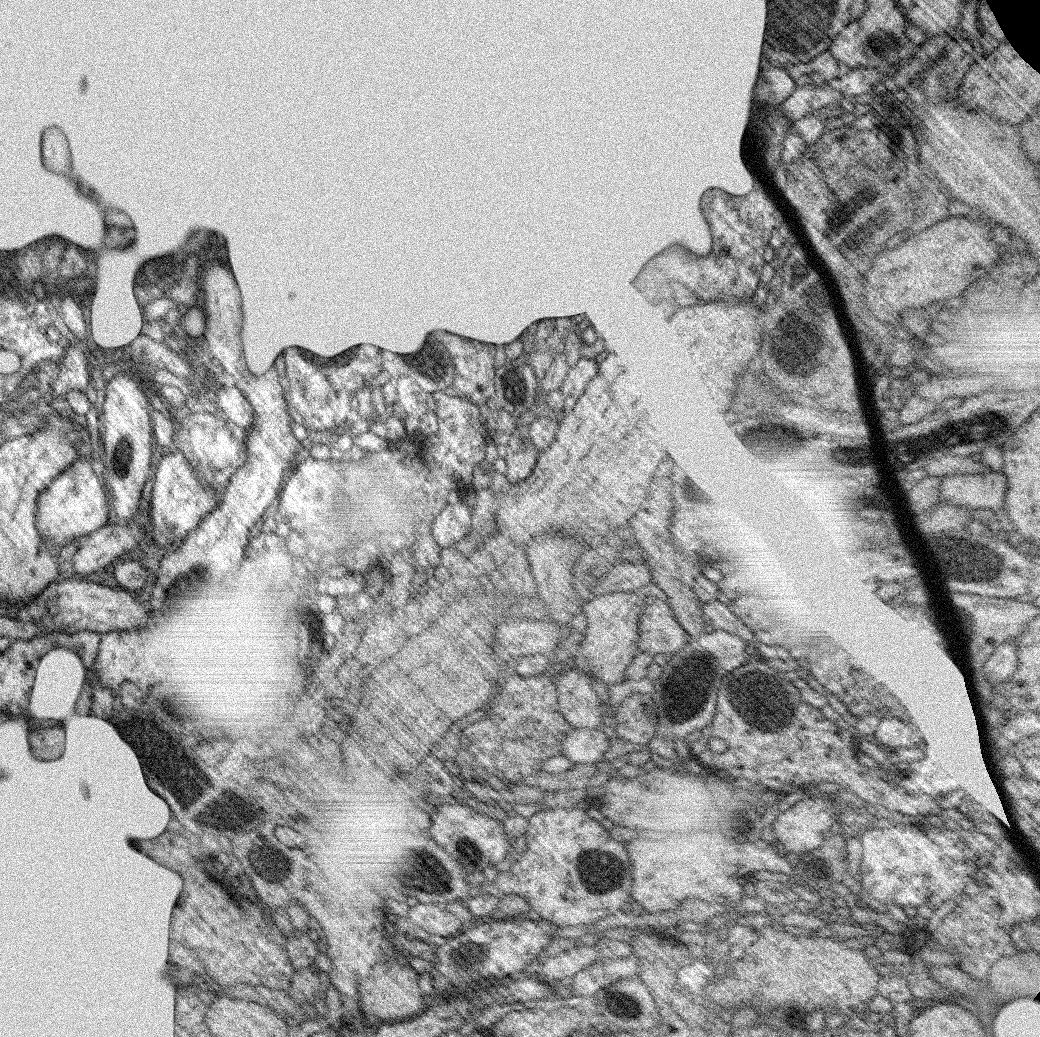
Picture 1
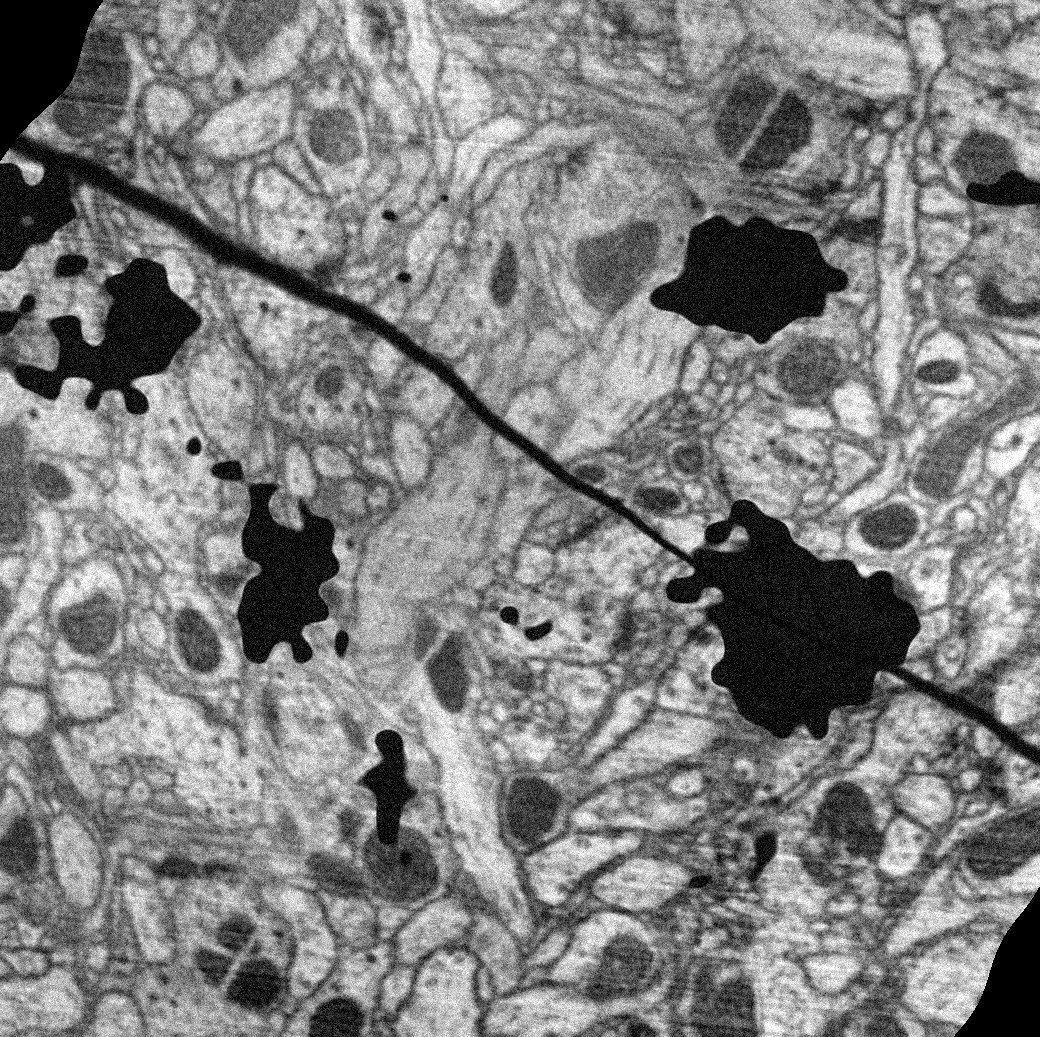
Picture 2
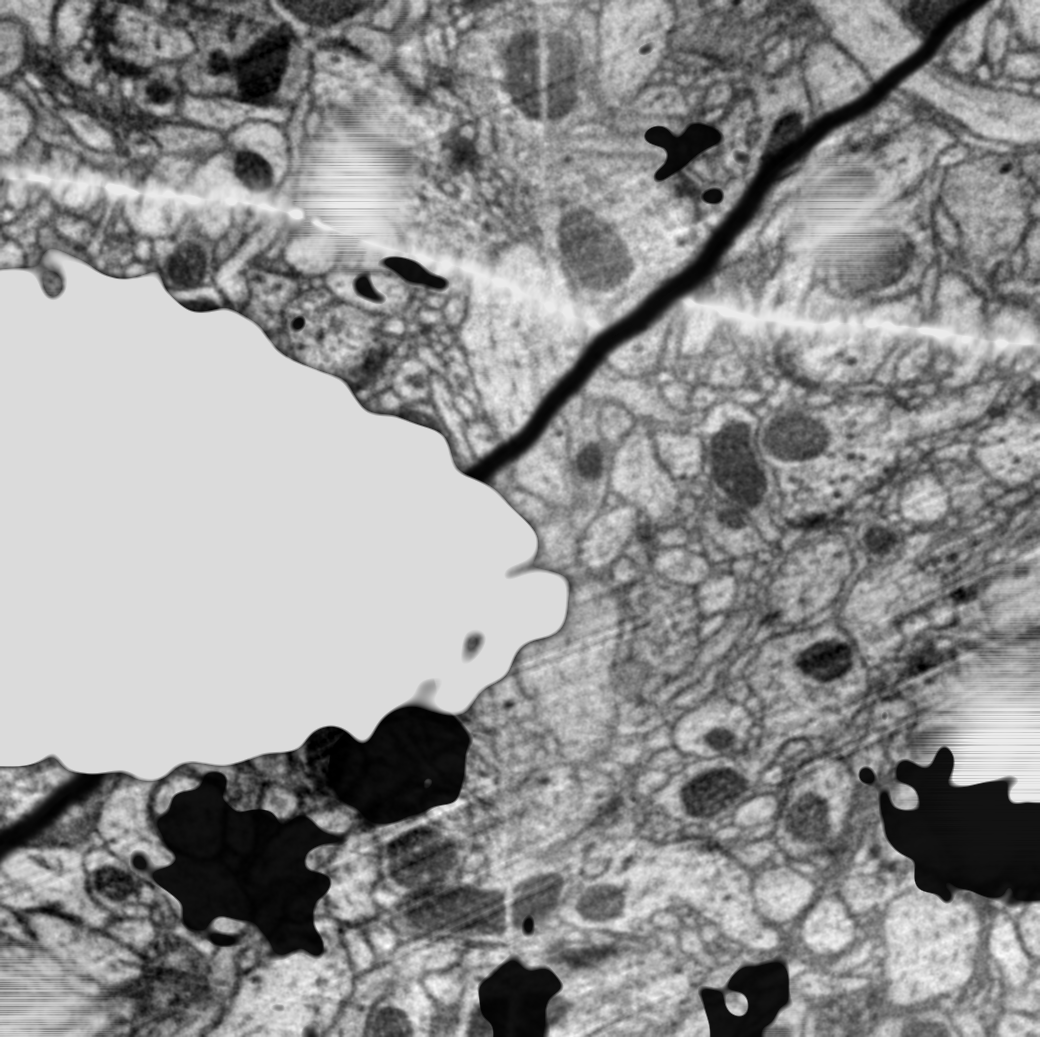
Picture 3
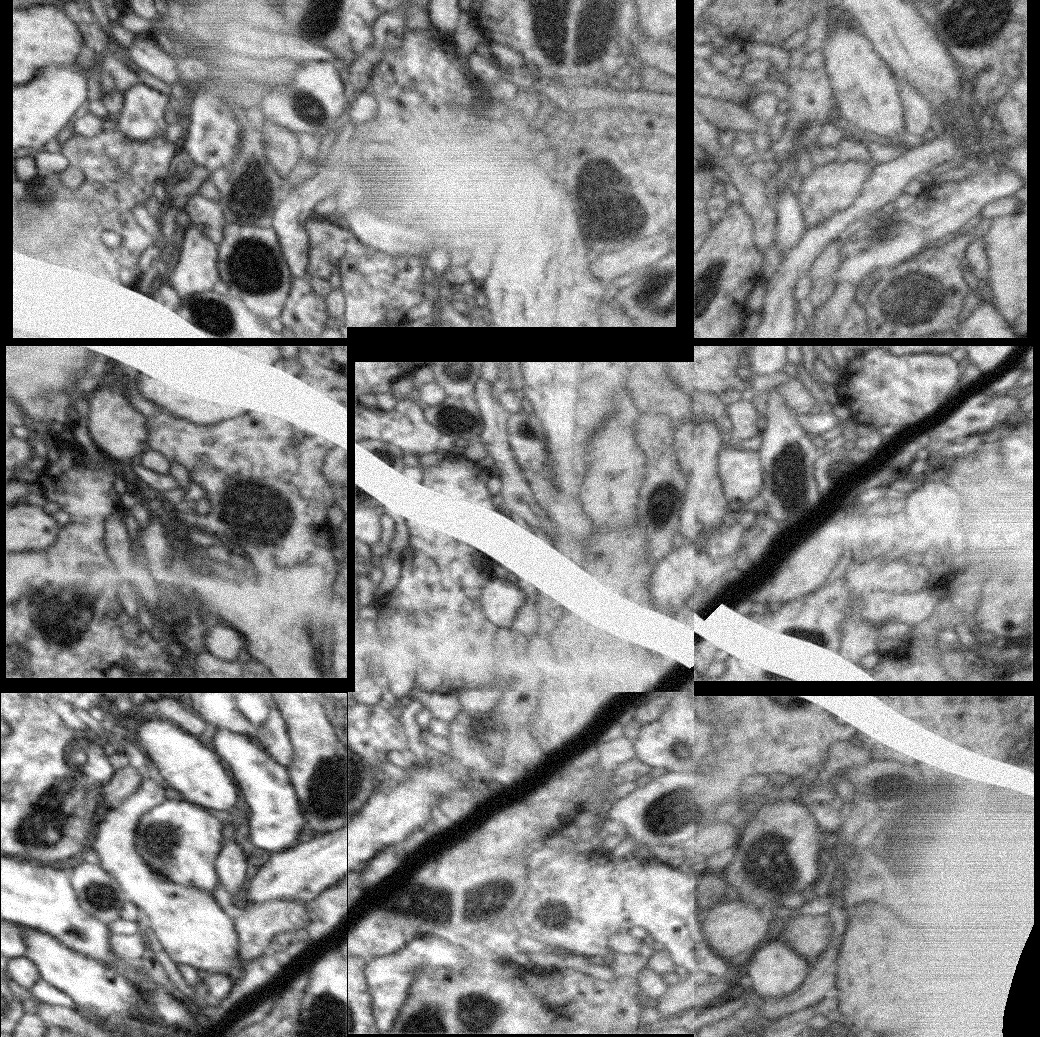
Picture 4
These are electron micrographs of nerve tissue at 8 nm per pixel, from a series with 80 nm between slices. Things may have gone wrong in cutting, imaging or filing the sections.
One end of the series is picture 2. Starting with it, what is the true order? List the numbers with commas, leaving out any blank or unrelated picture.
2, 4, 3, 1

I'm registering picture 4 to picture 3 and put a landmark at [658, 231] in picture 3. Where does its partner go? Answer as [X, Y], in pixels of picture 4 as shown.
[669, 187]

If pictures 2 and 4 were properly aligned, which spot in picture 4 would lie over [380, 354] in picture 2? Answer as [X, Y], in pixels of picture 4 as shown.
[757, 478]

